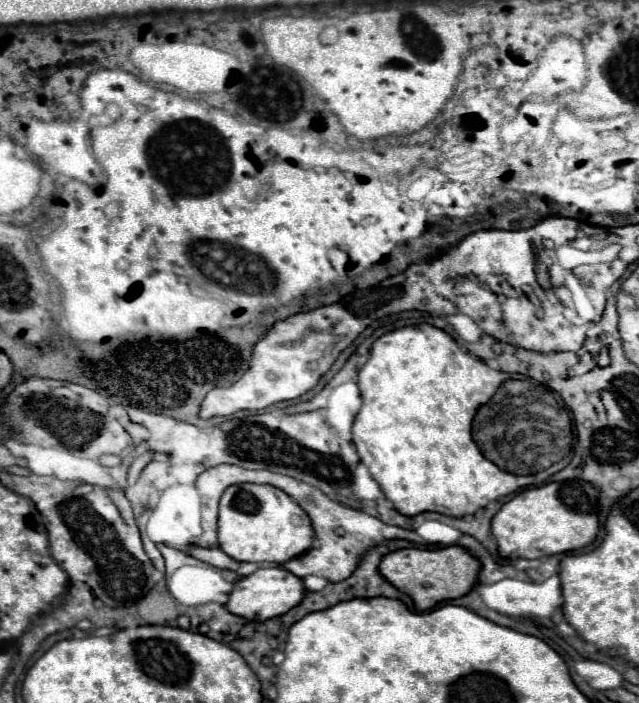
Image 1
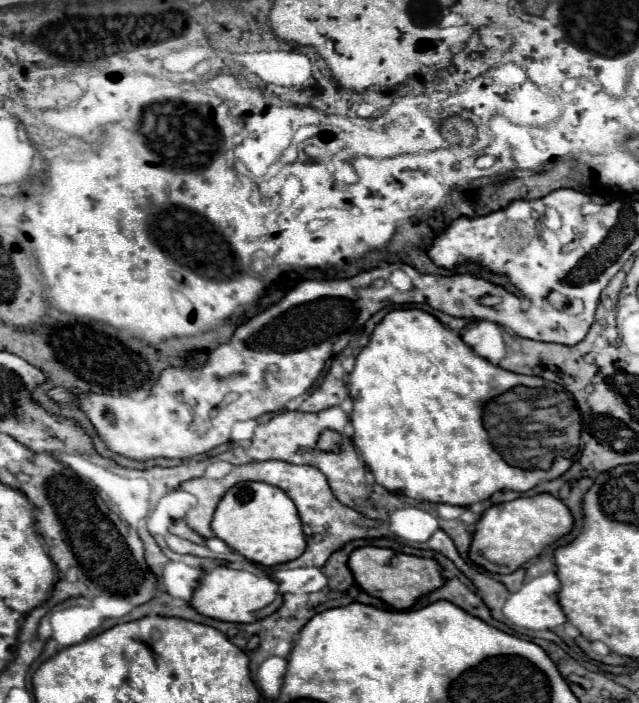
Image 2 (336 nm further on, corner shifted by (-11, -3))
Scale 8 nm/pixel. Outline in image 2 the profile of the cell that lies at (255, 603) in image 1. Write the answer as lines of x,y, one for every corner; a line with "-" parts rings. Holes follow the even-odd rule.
218,566
214,570
204,572
192,596
192,606
200,614
224,622
256,622
276,612
280,604
282,594
274,580
270,580
268,576
256,576
246,570
232,570
226,566

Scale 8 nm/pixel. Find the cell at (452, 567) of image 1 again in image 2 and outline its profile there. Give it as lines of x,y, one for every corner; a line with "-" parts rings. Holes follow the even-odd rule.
374,546
356,548
350,554
348,566
364,592
384,600
396,610
410,610
422,596
428,596
430,592
444,586
442,566
434,558
400,554
390,548
374,548

